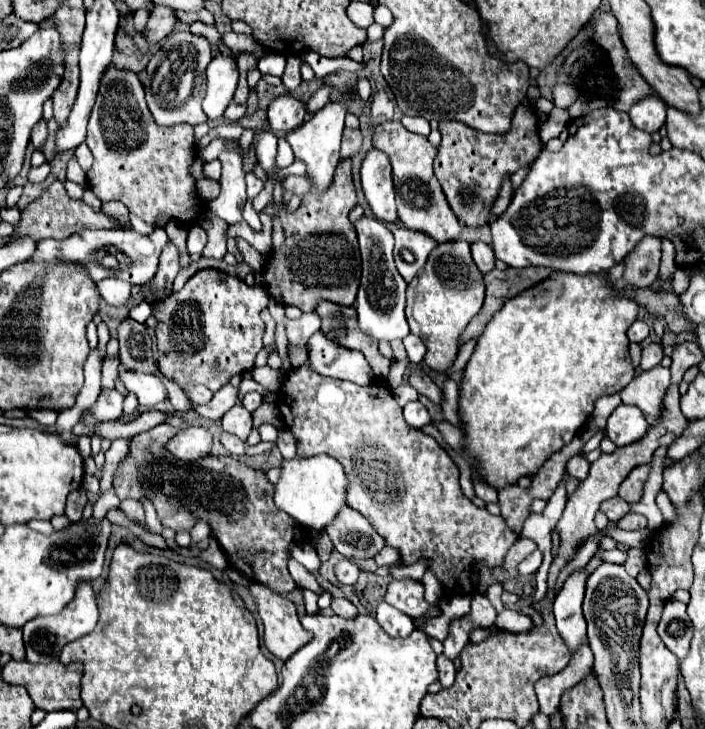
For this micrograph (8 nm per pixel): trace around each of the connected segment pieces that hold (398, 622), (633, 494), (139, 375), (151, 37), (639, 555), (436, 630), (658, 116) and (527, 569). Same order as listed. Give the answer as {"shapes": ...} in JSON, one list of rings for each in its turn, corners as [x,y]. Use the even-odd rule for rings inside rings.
{"shapes":[[[[381,602],[377,608],[377,622],[381,628],[385,628],[385,632],[391,638],[405,638],[415,630],[413,620],[409,616],[405,616],[403,612],[397,612],[397,608],[385,602]]],[[[637,466],[627,476],[627,480],[620,485],[618,495],[629,504],[635,504],[643,494],[641,490],[643,490],[643,484],[645,484],[649,472],[651,472],[651,466]]],[[[123,364],[119,366],[119,380],[123,382],[123,386],[133,392],[137,396],[139,406],[151,408],[157,402],[167,400],[167,392],[163,386],[163,380],[153,376],[153,374],[143,374],[143,372],[133,372],[133,370],[125,370]]],[[[155,6],[145,30],[143,30],[143,36],[149,44],[159,44],[175,26],[177,18],[173,14],[173,8],[167,8],[167,6]]],[[[629,548],[627,552],[627,560],[625,560],[625,570],[635,578],[645,566],[647,566],[647,558],[645,558],[645,550],[639,548]]],[[[439,616],[439,618],[431,618],[427,624],[425,624],[425,628],[423,628],[429,636],[433,636],[433,638],[437,638],[437,640],[445,640],[447,638],[447,634],[449,634],[449,620],[447,620],[447,616]]],[[[651,94],[633,106],[629,110],[629,116],[639,130],[653,134],[659,132],[661,126],[665,124],[665,110],[667,110],[665,102],[659,96]]],[[[535,550],[533,554],[529,554],[529,556],[517,566],[519,576],[533,576],[533,574],[537,572],[537,568],[541,566],[541,560],[543,560],[543,556],[541,556],[539,550]]]]}

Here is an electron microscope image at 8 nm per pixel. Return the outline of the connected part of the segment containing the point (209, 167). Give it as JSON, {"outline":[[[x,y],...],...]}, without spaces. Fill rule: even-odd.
{"outline":[[[219,160],[205,162],[205,166],[203,166],[203,176],[205,176],[205,178],[211,178],[211,180],[219,180],[219,176],[221,176],[221,162],[219,162]]]}

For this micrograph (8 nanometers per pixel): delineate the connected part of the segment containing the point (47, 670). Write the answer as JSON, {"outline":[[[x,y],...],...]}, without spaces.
{"outline":[[[11,660],[1,670],[1,678],[5,682],[27,688],[31,700],[35,702],[35,708],[49,706],[49,708],[45,708],[45,712],[53,712],[53,710],[71,710],[71,712],[77,712],[83,706],[80,696],[82,676],[82,663],[74,662],[63,665],[61,662],[57,662],[57,660],[53,664],[31,664],[27,660],[23,660],[23,662]]]}

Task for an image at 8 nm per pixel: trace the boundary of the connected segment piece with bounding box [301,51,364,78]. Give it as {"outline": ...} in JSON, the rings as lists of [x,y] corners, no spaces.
{"outline":[[[304,51],[301,57],[305,62],[308,62],[318,78],[324,78],[338,70],[351,71],[351,69],[364,68],[364,63],[353,61],[347,57],[327,58],[311,51]]]}

